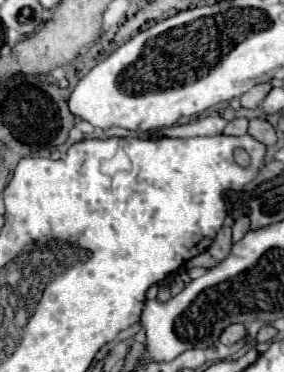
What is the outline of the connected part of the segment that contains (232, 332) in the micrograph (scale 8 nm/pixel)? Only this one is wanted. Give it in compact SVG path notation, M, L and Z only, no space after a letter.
M236 323L236 325L228 325L228 327L220 333L220 339L218 339L218 341L224 343L224 345L232 345L232 343L240 341L244 335L246 335L246 327L240 325L240 323Z

